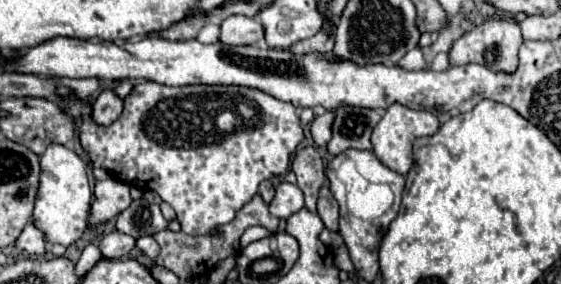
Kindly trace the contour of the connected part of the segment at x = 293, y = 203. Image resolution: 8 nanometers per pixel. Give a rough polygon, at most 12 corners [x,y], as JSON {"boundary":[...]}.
{"boundary":[[288,181],[276,187],[270,213],[288,219],[304,207],[304,195]]}

